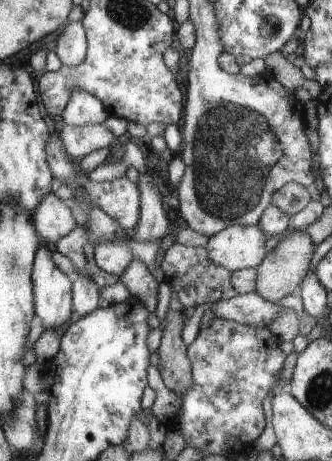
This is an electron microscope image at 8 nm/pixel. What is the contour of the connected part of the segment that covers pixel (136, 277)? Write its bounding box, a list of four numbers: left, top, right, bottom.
[120,260,157,313]

